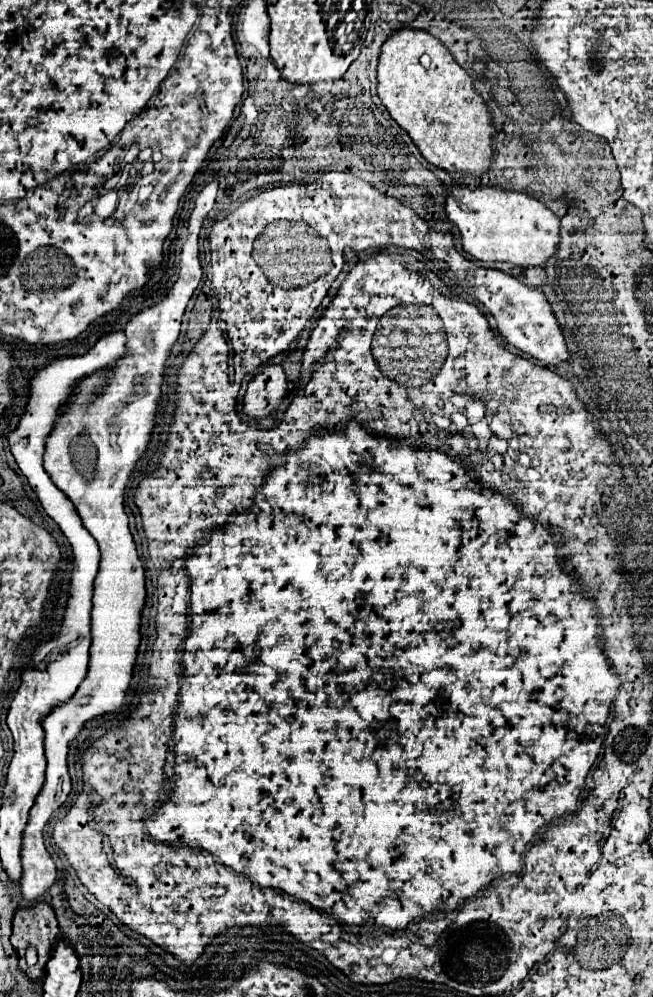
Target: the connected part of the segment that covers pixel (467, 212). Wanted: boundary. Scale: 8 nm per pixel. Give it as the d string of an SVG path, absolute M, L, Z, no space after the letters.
M454 187L446 199L448 219L460 229L462 247L468 255L480 261L508 261L520 267L542 267L550 257L556 255L560 245L560 219L536 197L526 193L482 187L470 191L468 187Z

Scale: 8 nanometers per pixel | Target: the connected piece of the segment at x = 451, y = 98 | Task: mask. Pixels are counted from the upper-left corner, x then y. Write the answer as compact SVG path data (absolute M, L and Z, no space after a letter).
M400 29L388 37L388 41L382 45L382 55L378 61L378 97L386 105L390 117L410 135L410 139L428 163L448 173L458 171L472 177L480 177L490 169L490 161L494 155L492 137L496 133L492 125L492 115L488 113L484 99L476 93L472 77L430 33Z

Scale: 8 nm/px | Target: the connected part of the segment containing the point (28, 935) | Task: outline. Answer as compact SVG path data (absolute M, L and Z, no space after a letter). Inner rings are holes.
M34 903L28 907L16 909L10 939L20 957L20 969L32 981L38 981L44 977L44 967L50 959L52 945L58 941L58 935L60 935L60 929L58 929L58 921L52 905ZM28 943L32 943L38 949L38 963L32 967L28 967L24 961L24 951Z

